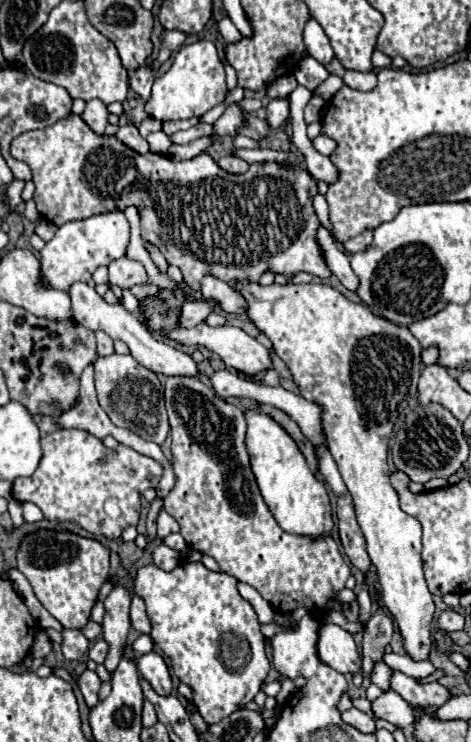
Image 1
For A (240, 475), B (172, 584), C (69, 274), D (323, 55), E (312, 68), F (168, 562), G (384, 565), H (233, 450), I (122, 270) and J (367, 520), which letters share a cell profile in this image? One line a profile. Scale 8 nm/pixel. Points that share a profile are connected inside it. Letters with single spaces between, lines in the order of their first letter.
A H
B
C
D
E
F
G J
I

